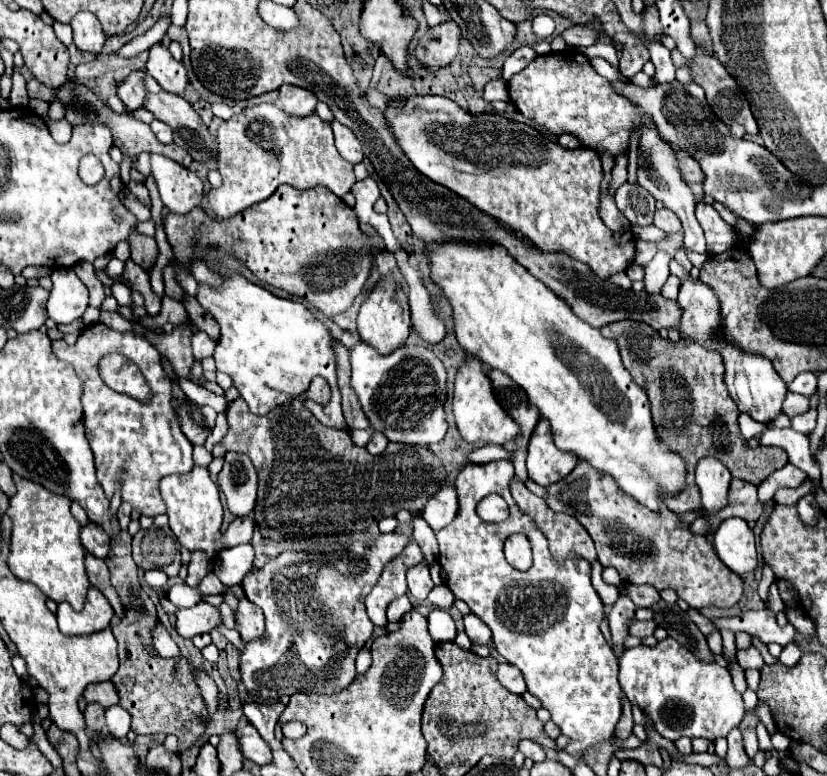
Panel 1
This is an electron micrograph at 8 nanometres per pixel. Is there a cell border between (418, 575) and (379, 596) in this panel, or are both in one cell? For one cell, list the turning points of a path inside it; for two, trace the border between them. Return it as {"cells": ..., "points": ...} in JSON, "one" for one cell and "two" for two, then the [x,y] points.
{"cells":"two","points":[[408,595],[408,584],[406,578],[408,569],[413,566],[419,565],[420,563],[427,563]]}

